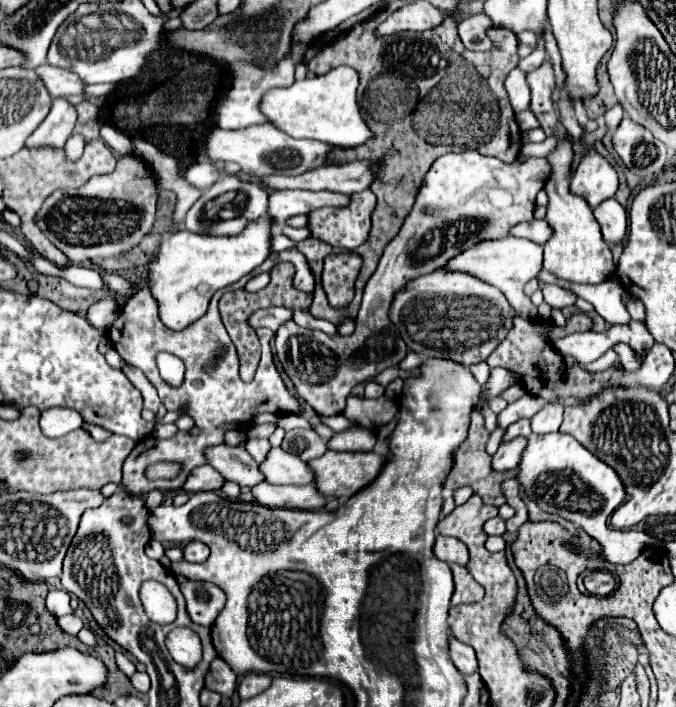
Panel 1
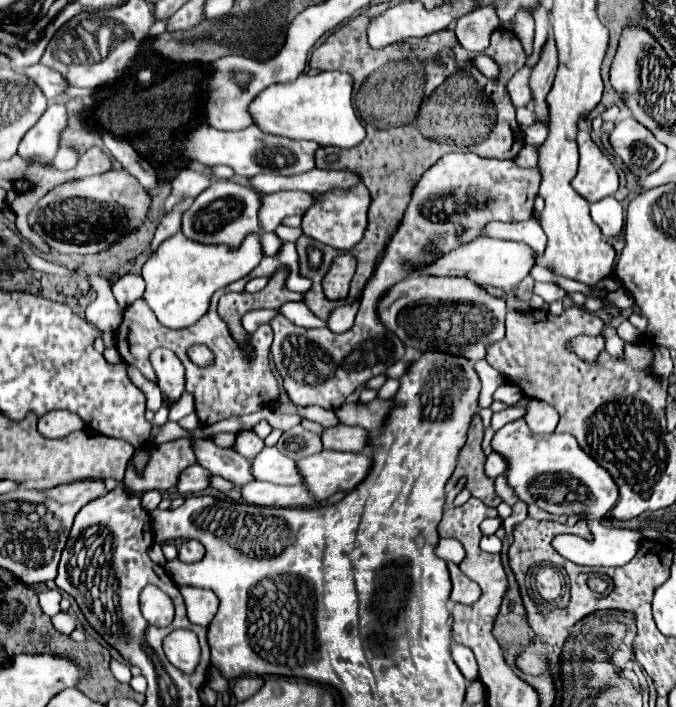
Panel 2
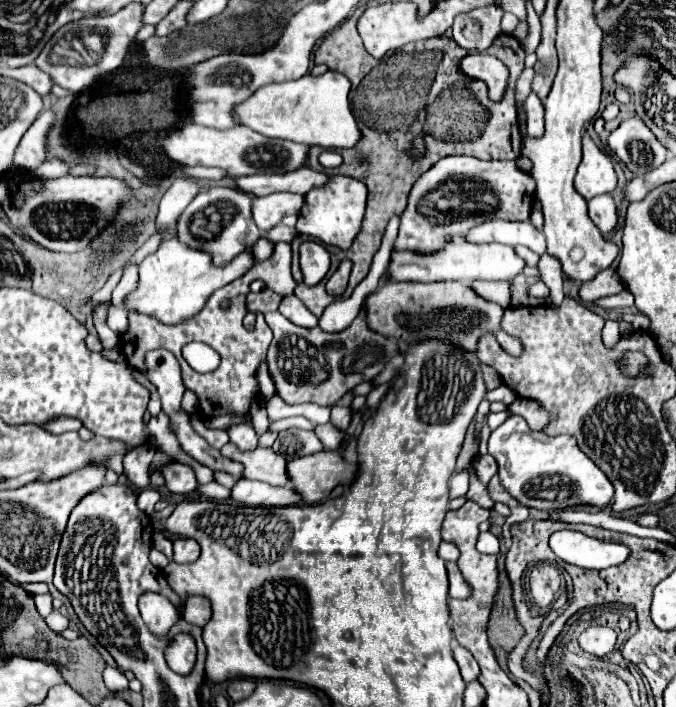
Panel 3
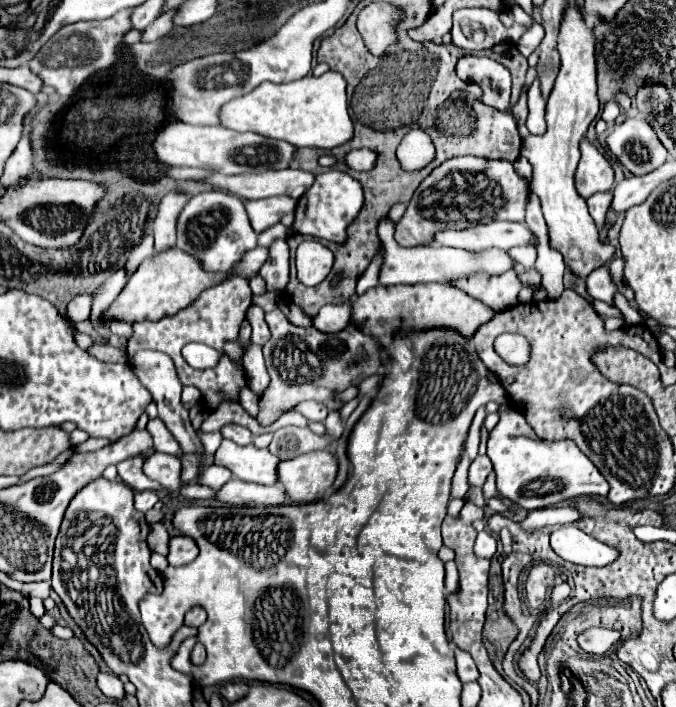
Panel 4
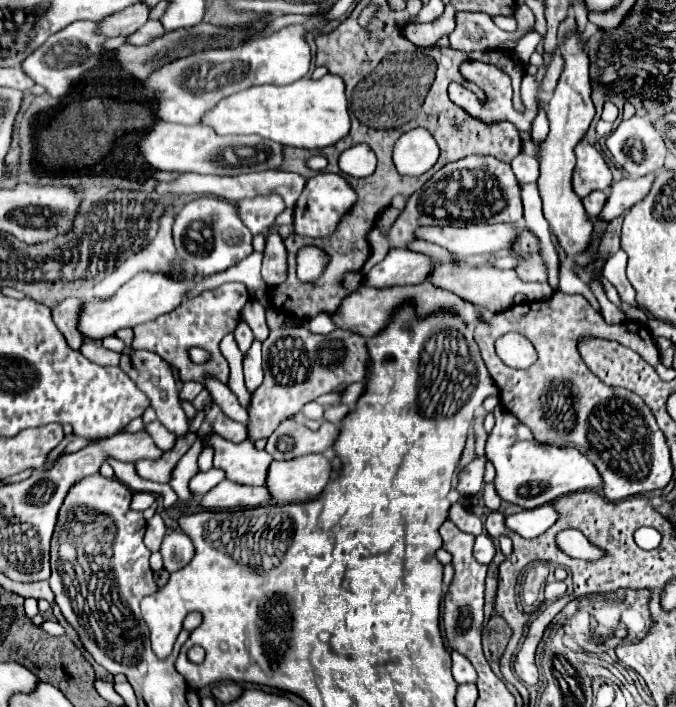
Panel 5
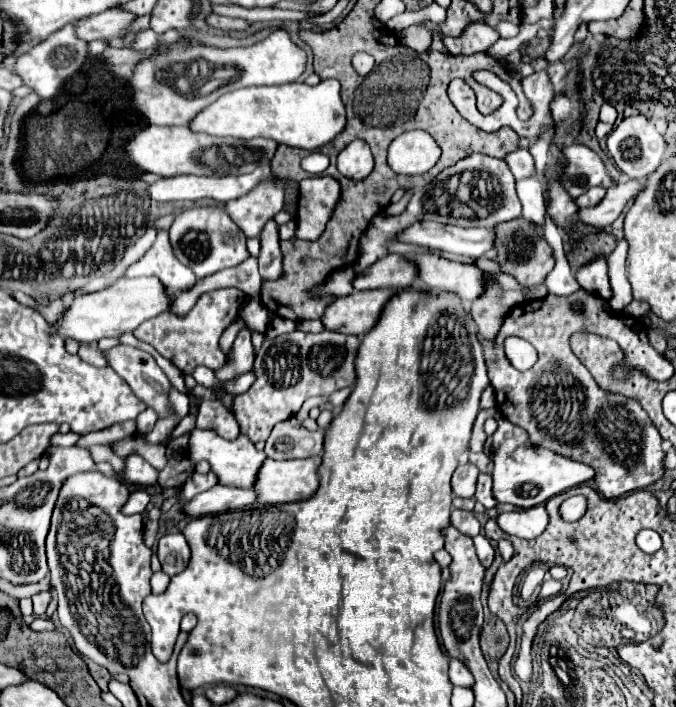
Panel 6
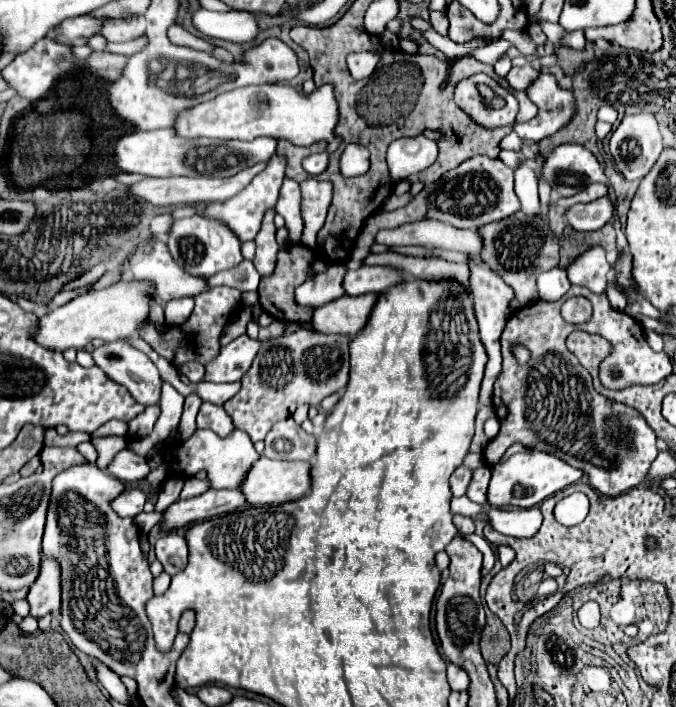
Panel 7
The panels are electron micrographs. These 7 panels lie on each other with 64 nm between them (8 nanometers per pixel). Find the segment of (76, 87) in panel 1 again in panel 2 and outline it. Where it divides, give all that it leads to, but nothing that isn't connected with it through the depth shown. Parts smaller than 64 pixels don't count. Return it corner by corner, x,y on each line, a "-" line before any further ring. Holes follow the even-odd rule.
34,64
34,66
26,68
24,76
32,78
36,82
36,86
40,86
40,90
44,92
46,98
54,98
54,96
62,94
64,88
66,88
64,78
60,74
56,74
56,72
52,72
50,68
42,66
42,64

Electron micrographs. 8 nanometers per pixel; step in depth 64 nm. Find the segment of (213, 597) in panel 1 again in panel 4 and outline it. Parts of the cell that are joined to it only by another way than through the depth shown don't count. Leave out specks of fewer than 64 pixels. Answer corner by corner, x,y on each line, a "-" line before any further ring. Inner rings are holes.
192,608
188,614
186,614
186,620
184,624
186,626
192,626
192,628
198,628
206,622
206,612
202,608

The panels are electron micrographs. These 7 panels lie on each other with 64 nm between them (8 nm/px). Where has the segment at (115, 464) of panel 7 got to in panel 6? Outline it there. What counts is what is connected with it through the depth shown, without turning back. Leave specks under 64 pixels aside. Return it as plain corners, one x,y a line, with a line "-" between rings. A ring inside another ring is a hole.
130,454
124,458
124,470
120,478
128,484
154,484
158,482
158,472
138,454

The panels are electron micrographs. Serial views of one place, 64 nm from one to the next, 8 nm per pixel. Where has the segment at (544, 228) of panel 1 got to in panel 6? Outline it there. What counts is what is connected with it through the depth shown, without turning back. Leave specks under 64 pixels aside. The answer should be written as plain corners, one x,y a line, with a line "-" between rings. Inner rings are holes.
416,222
410,228
404,228
400,236
396,236
396,240
426,248
440,248
470,258
480,258
492,248
492,230
456,228
438,222

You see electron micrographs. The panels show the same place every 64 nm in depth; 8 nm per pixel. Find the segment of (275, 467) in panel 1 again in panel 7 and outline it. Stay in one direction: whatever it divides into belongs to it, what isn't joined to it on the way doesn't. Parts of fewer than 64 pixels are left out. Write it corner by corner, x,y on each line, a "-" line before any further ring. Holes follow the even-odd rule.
196,428
190,438
178,440
168,450
168,456
170,456
168,468
172,472
182,474
186,478
192,478
200,470
204,470
212,488
238,488
240,480
244,480
244,472
248,472
248,466
252,466
252,462
258,460
258,452
254,450
250,436
238,428
224,438
212,430

